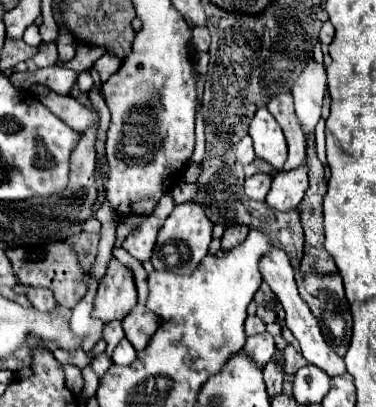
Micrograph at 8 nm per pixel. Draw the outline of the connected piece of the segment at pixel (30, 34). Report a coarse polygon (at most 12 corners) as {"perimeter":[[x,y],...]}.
{"perimeter":[[30,25],[23,40],[31,46],[42,42],[39,27]]}

